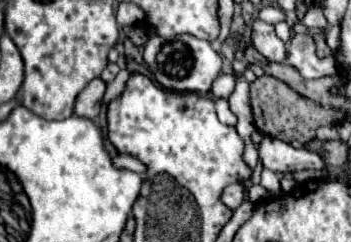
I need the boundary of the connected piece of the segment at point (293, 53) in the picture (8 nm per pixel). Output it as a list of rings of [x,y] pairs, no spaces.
[[[299,20],[293,24],[293,36],[289,40],[289,52],[287,52],[287,66],[293,66],[299,70],[303,78],[321,78],[323,74],[335,76],[335,62],[321,64],[321,60],[315,54],[313,36],[309,34],[309,28]]]

